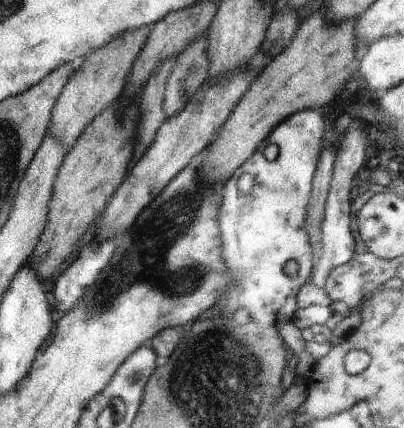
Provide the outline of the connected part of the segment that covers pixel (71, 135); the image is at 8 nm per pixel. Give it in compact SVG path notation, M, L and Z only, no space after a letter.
M144 26L125 31L76 64L75 71L54 106L47 135L57 137L70 150L85 127L109 104L124 96L124 88L134 60L145 46L150 30L151 26Z

